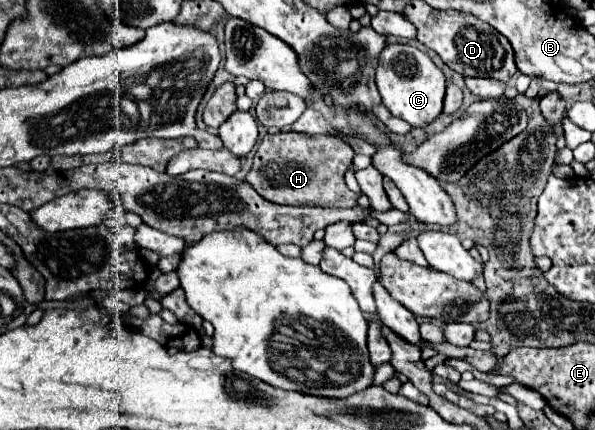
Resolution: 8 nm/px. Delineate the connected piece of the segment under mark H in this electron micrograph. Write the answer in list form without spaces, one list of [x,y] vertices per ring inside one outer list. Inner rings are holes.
[[[278,133],[266,135],[254,155],[254,165],[246,175],[246,183],[256,189],[266,201],[278,205],[320,205],[320,207],[356,207],[358,195],[344,183],[344,173],[354,157],[352,147],[342,139],[330,139],[326,135],[304,133]],[[268,137],[274,137],[272,141]]]

